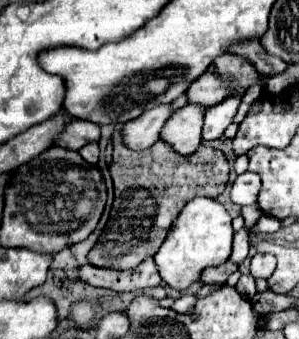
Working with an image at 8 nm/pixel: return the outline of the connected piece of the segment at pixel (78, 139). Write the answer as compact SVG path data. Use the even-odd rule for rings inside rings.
M86 120L66 122L62 134L56 136L56 144L68 150L80 150L88 142L96 142L100 138L100 126Z

